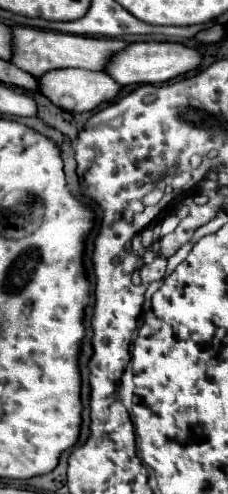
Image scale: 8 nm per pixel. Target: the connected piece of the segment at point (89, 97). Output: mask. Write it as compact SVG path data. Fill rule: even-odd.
M49 70L47 74L39 76L39 92L47 96L55 106L67 112L91 112L99 104L109 102L117 96L121 86L111 80L103 71L90 70Z

